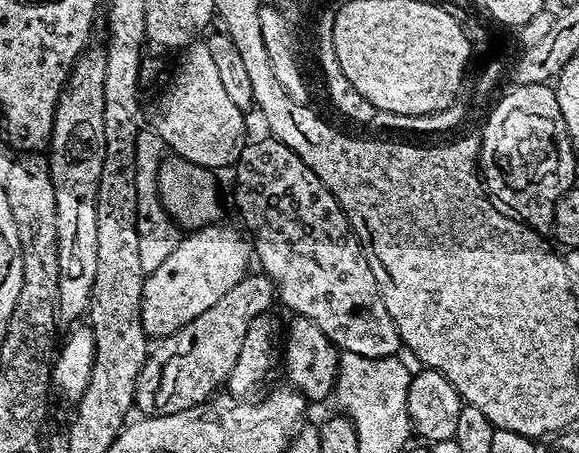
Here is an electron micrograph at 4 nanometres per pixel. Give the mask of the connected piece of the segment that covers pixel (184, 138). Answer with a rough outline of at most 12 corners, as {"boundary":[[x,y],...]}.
{"boundary":[[205,41],[178,56],[149,125],[183,163],[233,167],[248,141]]}

